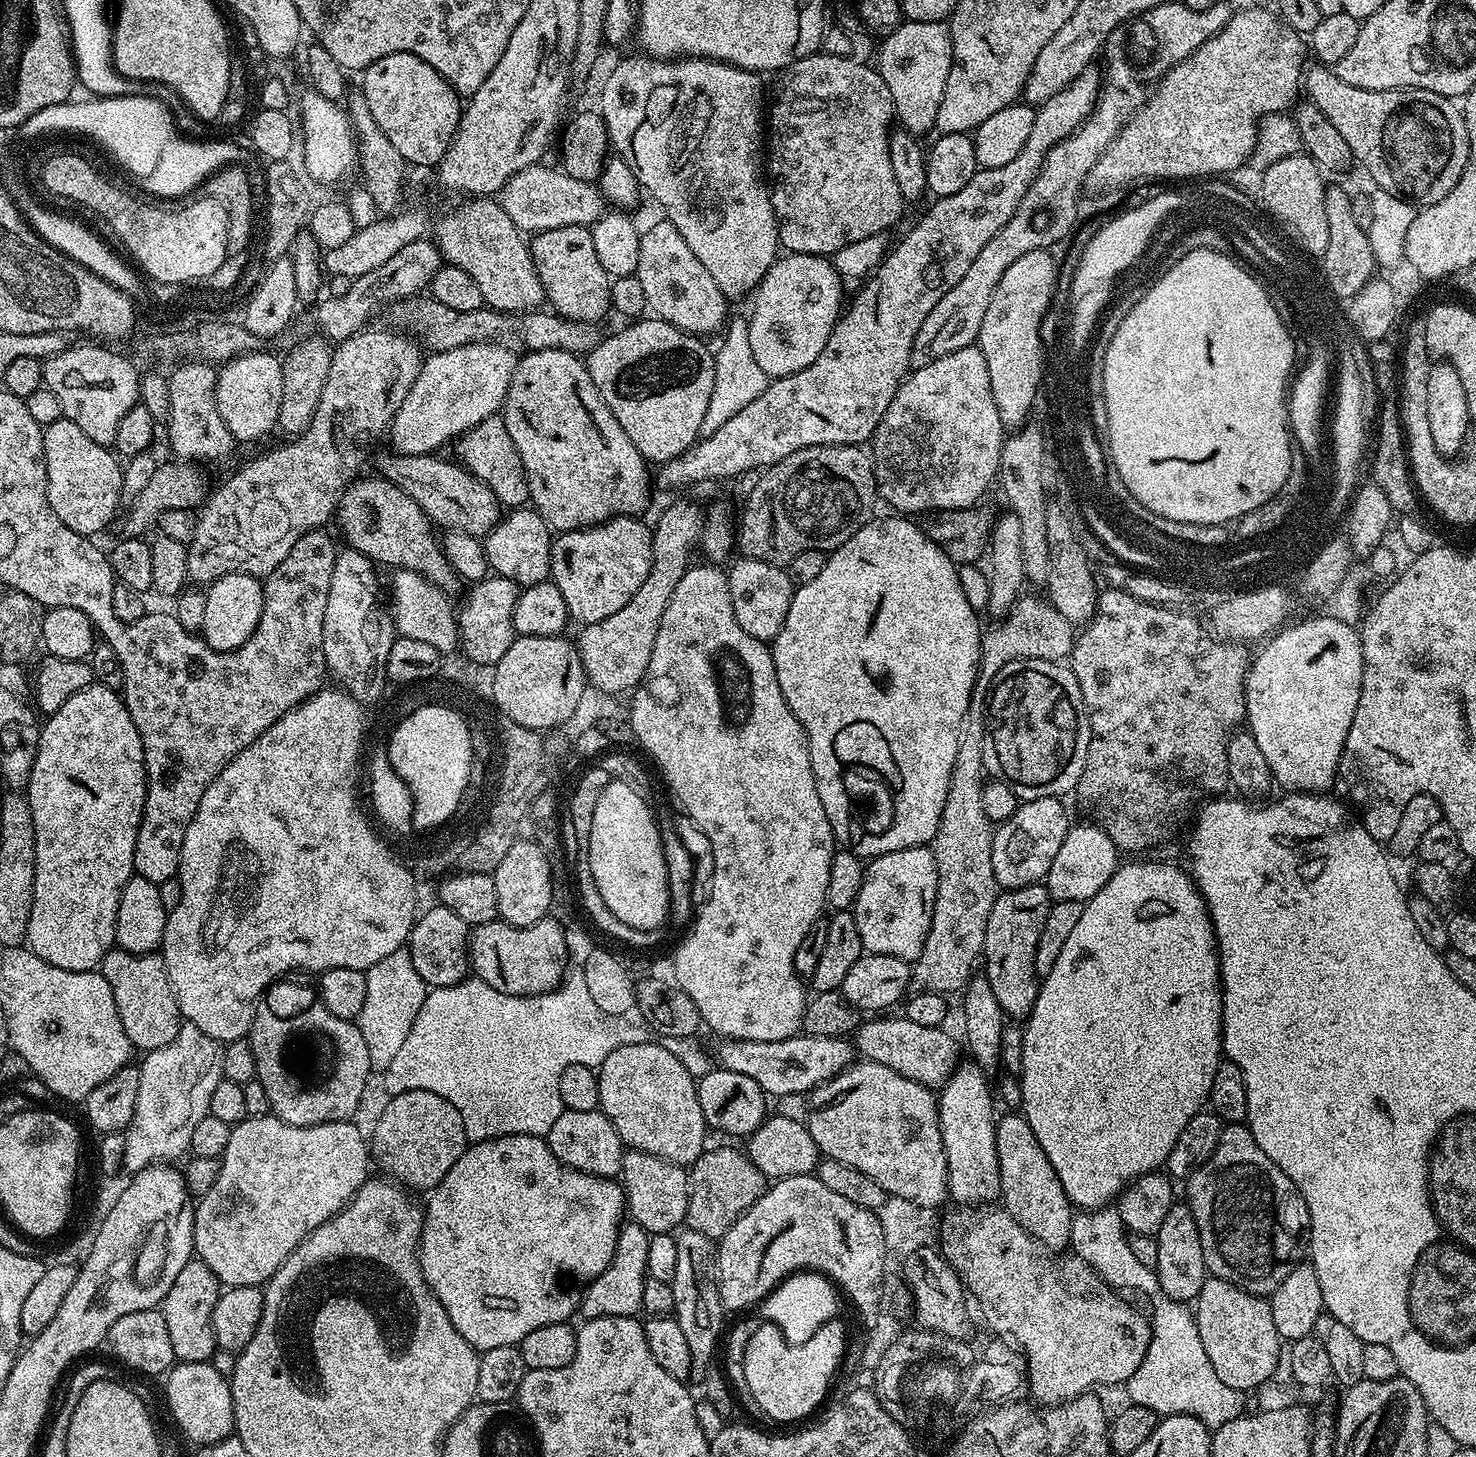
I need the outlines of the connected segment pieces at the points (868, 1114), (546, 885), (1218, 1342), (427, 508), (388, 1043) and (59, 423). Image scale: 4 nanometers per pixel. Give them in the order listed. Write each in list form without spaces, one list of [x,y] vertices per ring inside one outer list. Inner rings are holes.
[[[856,1062],[828,1083],[821,1084],[811,1093],[810,1099],[816,1104],[832,1104],[821,1112],[812,1108],[806,1117],[814,1142],[827,1159],[842,1162],[854,1170],[862,1170],[862,1174],[870,1174],[870,1178],[882,1186],[885,1194],[906,1198],[914,1202],[917,1208],[933,1210],[943,1200],[949,1199],[948,1163],[940,1133],[940,1109],[933,1089],[925,1088],[881,1064]],[[836,1092],[848,1093],[840,1100]]]
[[[517,839],[512,849],[505,854],[501,864],[494,871],[496,889],[498,890],[499,919],[519,928],[530,926],[534,922],[545,919],[549,915],[548,907],[552,904],[552,864],[548,861],[551,860],[549,853],[531,839],[528,840]]]
[[[1208,1278],[1196,1295],[1194,1315],[1198,1338],[1202,1338],[1202,1350],[1206,1350],[1214,1374],[1218,1374],[1226,1386],[1244,1394],[1247,1388],[1256,1388],[1275,1377],[1282,1341],[1278,1330],[1274,1330],[1272,1305],[1265,1297],[1252,1296],[1225,1280]]]
[[[429,454],[408,460],[407,464],[400,468],[400,476],[403,476],[403,479],[400,480],[398,487],[420,503],[433,525],[440,527],[441,524],[444,530],[465,532],[477,538],[487,536],[496,525],[496,521],[501,519],[500,501],[467,468],[459,463],[447,464],[444,460],[435,460],[436,458],[435,455]]]
[[[402,947],[394,954],[386,954],[382,962],[366,972],[366,1002],[362,1002],[360,1015],[354,1023],[359,1028],[362,1038],[368,1047],[368,1057],[372,1068],[383,1070],[394,1062],[402,1042],[406,1042],[406,1034],[410,1034],[410,1026],[414,1026],[414,1018],[418,1018],[418,1010],[422,1010],[422,1002],[428,997],[430,988],[423,978],[414,970],[412,955],[407,947]]]
[[[61,418],[44,428],[44,461],[48,475],[48,501],[54,514],[58,514],[70,530],[89,538],[95,537],[95,532],[102,531],[121,507],[124,468],[117,453],[111,447],[86,438],[74,422]]]

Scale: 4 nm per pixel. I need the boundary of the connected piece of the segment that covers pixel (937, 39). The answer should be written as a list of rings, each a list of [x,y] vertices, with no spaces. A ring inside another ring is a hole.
[[[904,21],[894,34],[883,39],[878,71],[890,90],[892,107],[901,127],[915,136],[935,127],[952,65],[952,37],[945,23]]]

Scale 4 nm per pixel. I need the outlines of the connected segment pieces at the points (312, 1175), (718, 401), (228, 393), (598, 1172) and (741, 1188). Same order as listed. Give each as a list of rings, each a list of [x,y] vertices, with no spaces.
[[[275,1115],[257,1116],[235,1125],[220,1157],[214,1186],[199,1197],[194,1211],[192,1247],[195,1255],[230,1288],[267,1285],[268,1279],[290,1258],[292,1251],[318,1226],[337,1216],[369,1179],[370,1144],[347,1120],[299,1128]]]
[[[734,320],[727,325],[723,333],[725,336],[720,349],[717,347],[714,352],[714,390],[710,394],[710,406],[706,406],[706,418],[702,418],[701,437],[710,436],[722,426],[726,426],[726,422],[730,422],[730,418],[734,418],[738,410],[746,410],[746,406],[750,406],[750,402],[754,402],[758,394],[766,391],[770,383],[770,377],[762,370],[762,366],[758,366],[758,361],[754,358],[754,350],[750,350],[748,320]]]
[[[264,350],[247,352],[228,361],[216,374],[216,405],[222,422],[237,440],[260,440],[271,428],[277,427],[276,419],[282,402],[281,361],[267,356]]]
[[[566,1110],[552,1123],[546,1139],[554,1158],[558,1158],[566,1167],[601,1178],[619,1177],[626,1145],[606,1113],[599,1110]]]
[[[709,1147],[691,1165],[688,1178],[688,1205],[684,1224],[698,1234],[719,1241],[734,1226],[734,1222],[766,1191],[766,1177],[754,1166],[743,1151],[736,1148]]]

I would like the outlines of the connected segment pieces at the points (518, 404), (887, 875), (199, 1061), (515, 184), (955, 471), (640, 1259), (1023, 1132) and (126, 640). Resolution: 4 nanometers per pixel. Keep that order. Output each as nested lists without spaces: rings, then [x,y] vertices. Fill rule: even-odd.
[[[548,348],[545,352],[528,352],[525,357],[525,360],[523,357],[517,363],[516,373],[512,375],[512,381],[504,399],[502,415],[506,430],[510,434],[510,438],[514,438],[514,446],[522,458],[524,472],[528,475],[528,494],[531,507],[540,513],[540,517],[546,521],[549,529],[555,530],[557,533],[572,532],[576,528],[590,528],[594,524],[602,524],[606,520],[611,520],[614,516],[639,517],[644,514],[640,512],[647,510],[648,499],[652,496],[652,488],[648,485],[649,465],[642,453],[634,446],[634,442],[630,442],[626,430],[622,430],[622,426],[614,418],[614,414],[606,406],[604,399],[600,397],[600,391],[596,389],[588,373],[587,363],[579,355],[571,352],[559,352],[556,348]]]
[[[927,847],[903,848],[871,857],[856,895],[854,915],[865,953],[915,962],[928,937],[936,905],[936,859]]]
[[[187,1022],[181,1023],[180,1030],[175,1036],[173,1042],[170,1042],[169,1046],[160,1047],[158,1050],[154,1050],[147,1053],[143,1058],[144,1062],[139,1065],[140,1076],[139,1076],[139,1088],[138,1088],[138,1102],[135,1103],[135,1114],[128,1124],[128,1127],[124,1131],[125,1148],[123,1150],[123,1167],[129,1168],[129,1173],[135,1174],[140,1172],[150,1164],[172,1162],[174,1158],[180,1157],[184,1152],[185,1154],[190,1150],[190,1137],[194,1134],[194,1127],[202,1120],[204,1116],[208,1115],[210,1106],[210,1097],[214,1092],[214,1088],[218,1082],[223,1079],[222,1070],[222,1058],[224,1057],[223,1043],[214,1038],[210,1038],[204,1031],[200,1030],[193,1024]]]
[[[543,163],[532,164],[505,182],[498,193],[498,203],[510,216],[521,233],[535,234],[558,226],[583,224],[591,226],[600,219],[606,201],[595,183],[570,178],[555,167],[544,168]],[[556,171],[556,172],[555,172]]]
[[[973,346],[963,348],[962,350],[954,350],[942,358],[930,361],[928,364],[921,364],[905,379],[904,383],[901,384],[896,392],[896,396],[890,402],[886,414],[880,419],[880,425],[877,426],[875,432],[872,434],[870,452],[874,457],[879,495],[883,497],[883,499],[885,496],[885,498],[897,508],[893,509],[900,514],[912,514],[908,512],[928,512],[931,508],[952,508],[948,510],[971,509],[973,506],[979,505],[976,503],[983,498],[984,491],[992,484],[992,479],[994,481],[997,479],[1000,471],[1000,455],[1004,449],[1005,439],[1006,429],[1000,417],[998,406],[996,405],[996,398],[992,393],[986,358],[979,347]]]
[[[635,1222],[625,1223],[621,1227],[612,1261],[602,1270],[602,1274],[589,1280],[583,1289],[578,1312],[584,1320],[597,1320],[607,1316],[635,1317],[641,1311],[643,1282],[648,1278],[646,1250],[649,1235],[642,1225]]]
[[[1022,1114],[1001,1115],[996,1121],[994,1146],[998,1150],[999,1199],[1004,1211],[1010,1213],[1014,1222],[1018,1222],[1018,1226],[1022,1226],[1022,1230],[1026,1230],[1026,1234],[1041,1249],[1067,1249],[1072,1243],[1070,1230],[1074,1206],[1066,1198],[1062,1182],[1058,1182],[1058,1174],[1054,1174],[1054,1166],[1050,1166],[1046,1150],[1042,1150],[1038,1138],[1034,1138],[1034,1130],[1030,1130],[1028,1119]]]
[[[317,530],[307,532],[294,542],[290,554],[278,562],[278,566],[263,581],[264,586],[264,605],[262,614],[256,629],[250,634],[250,638],[241,648],[236,648],[233,652],[215,652],[208,643],[199,635],[186,631],[178,621],[175,615],[160,612],[153,622],[152,628],[145,626],[133,626],[130,624],[119,624],[110,638],[114,650],[117,652],[117,658],[120,659],[121,668],[124,671],[124,686],[122,689],[122,699],[128,706],[128,713],[142,738],[144,747],[144,770],[148,782],[148,793],[144,796],[144,814],[139,828],[136,830],[136,849],[134,850],[134,872],[135,875],[146,878],[155,884],[161,884],[167,880],[173,879],[180,870],[180,847],[186,838],[188,824],[194,818],[198,810],[198,802],[202,802],[202,794],[222,774],[222,770],[234,759],[239,752],[246,750],[254,741],[259,738],[270,726],[274,726],[287,712],[315,696],[321,688],[325,687],[326,667],[323,658],[323,618],[325,617],[326,598],[330,589],[331,570],[335,564],[338,553],[337,546],[332,545],[332,540],[327,536],[327,531]]]

